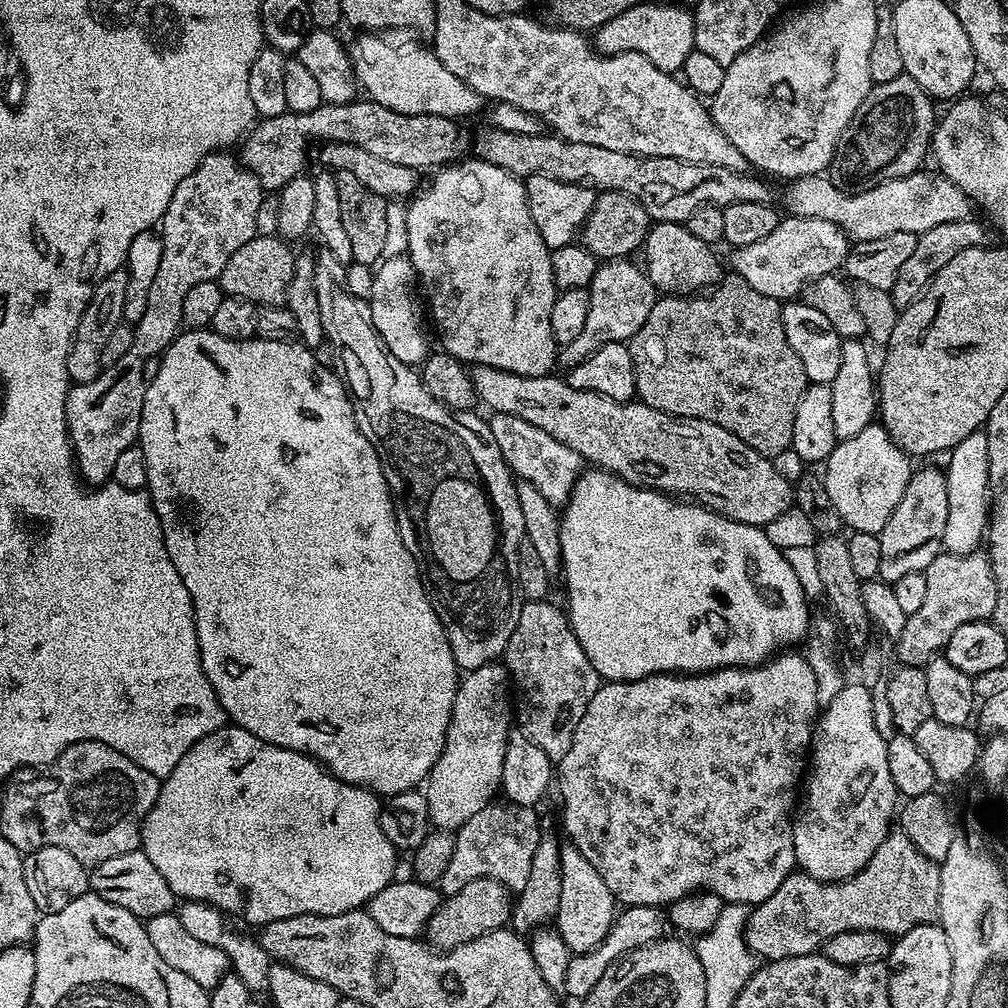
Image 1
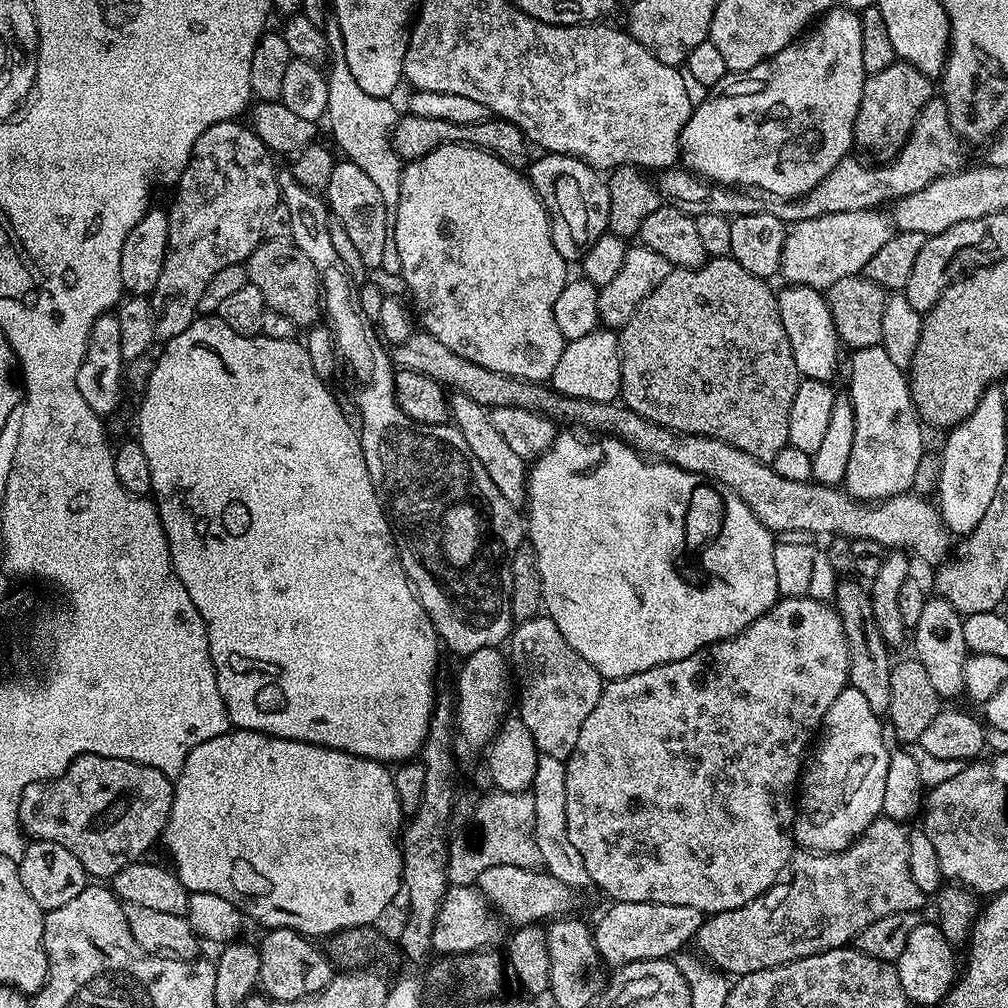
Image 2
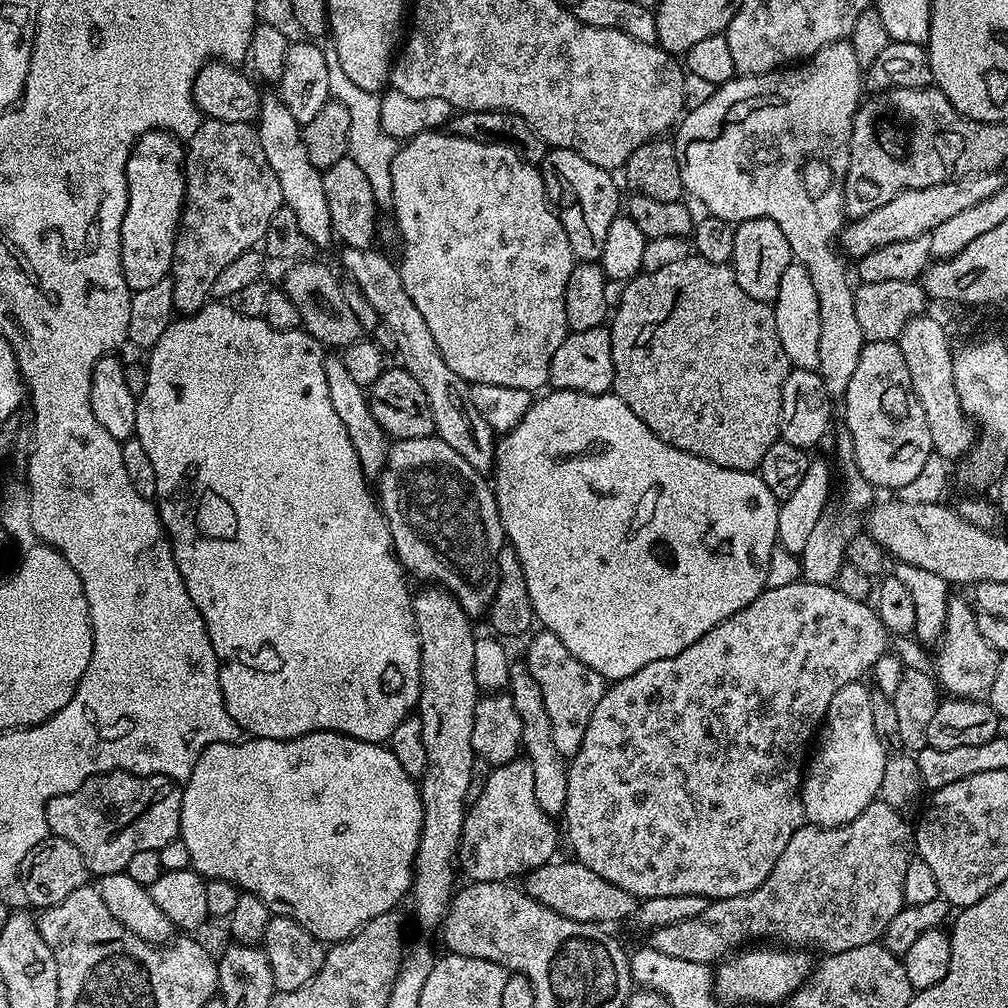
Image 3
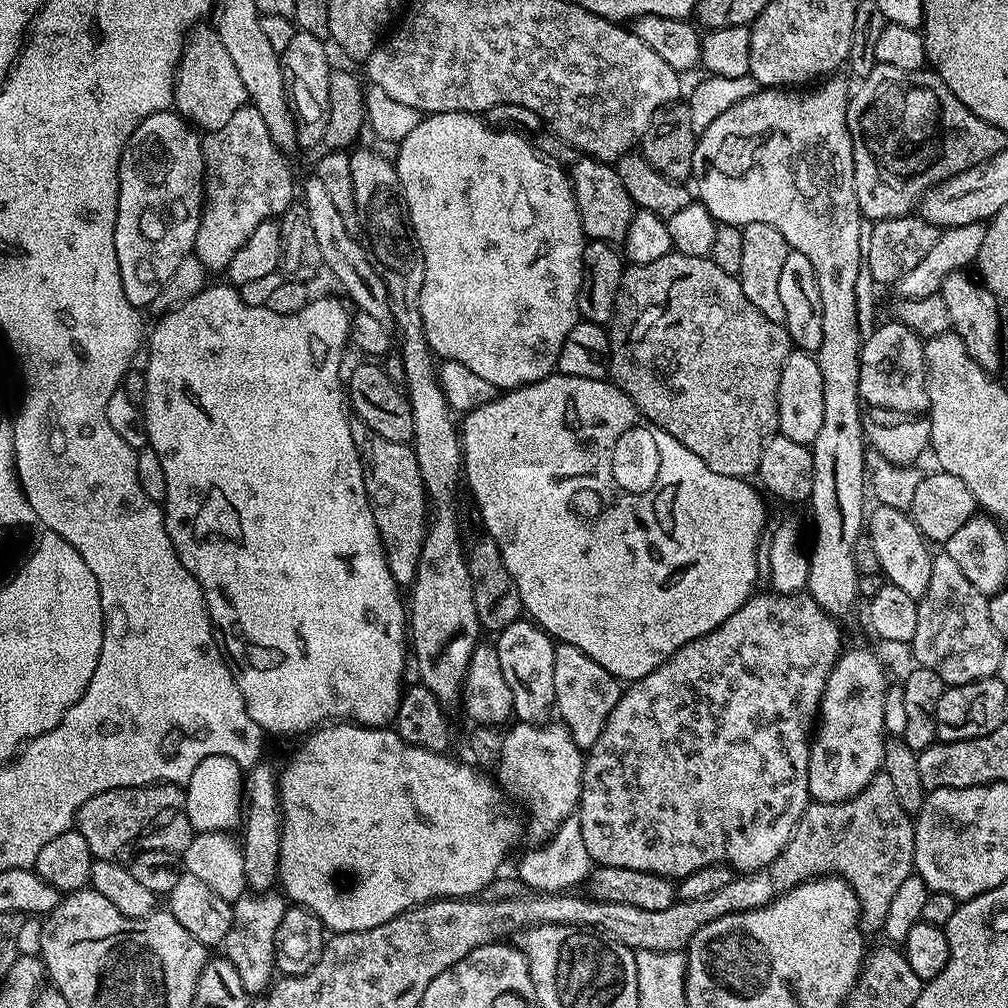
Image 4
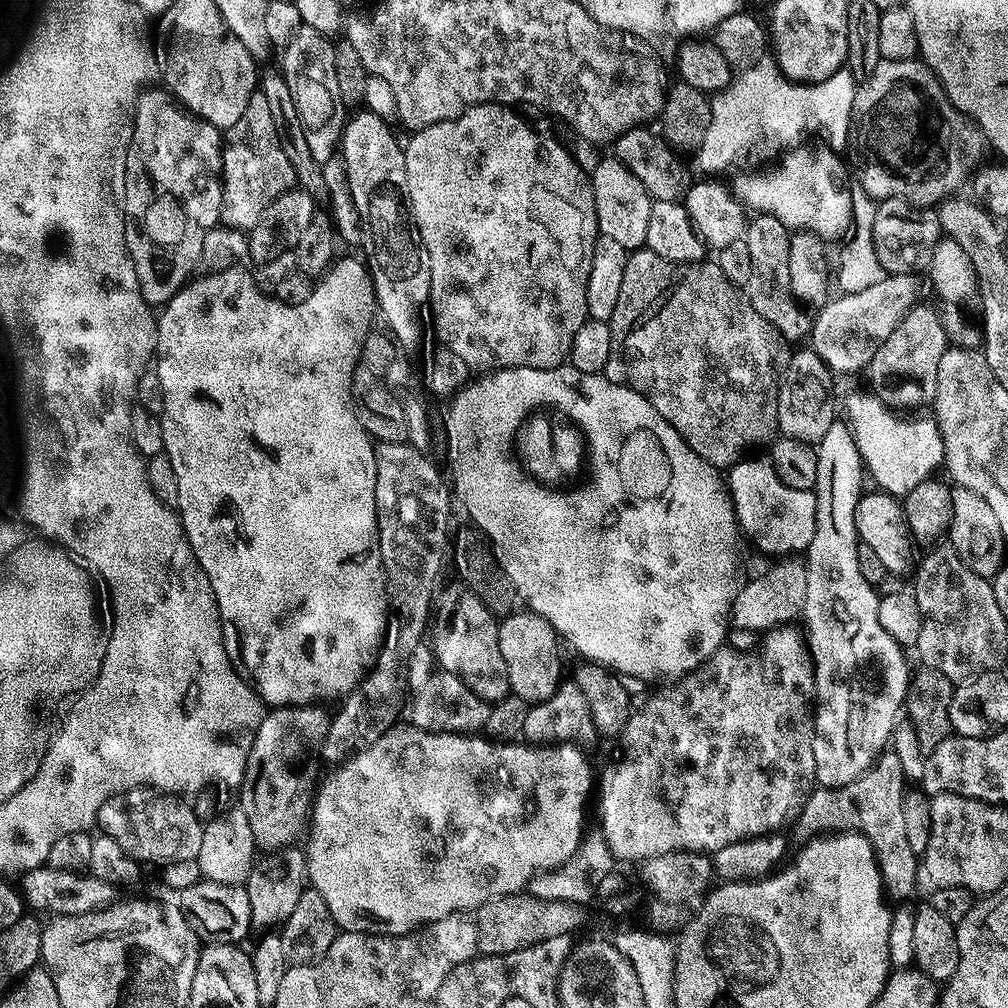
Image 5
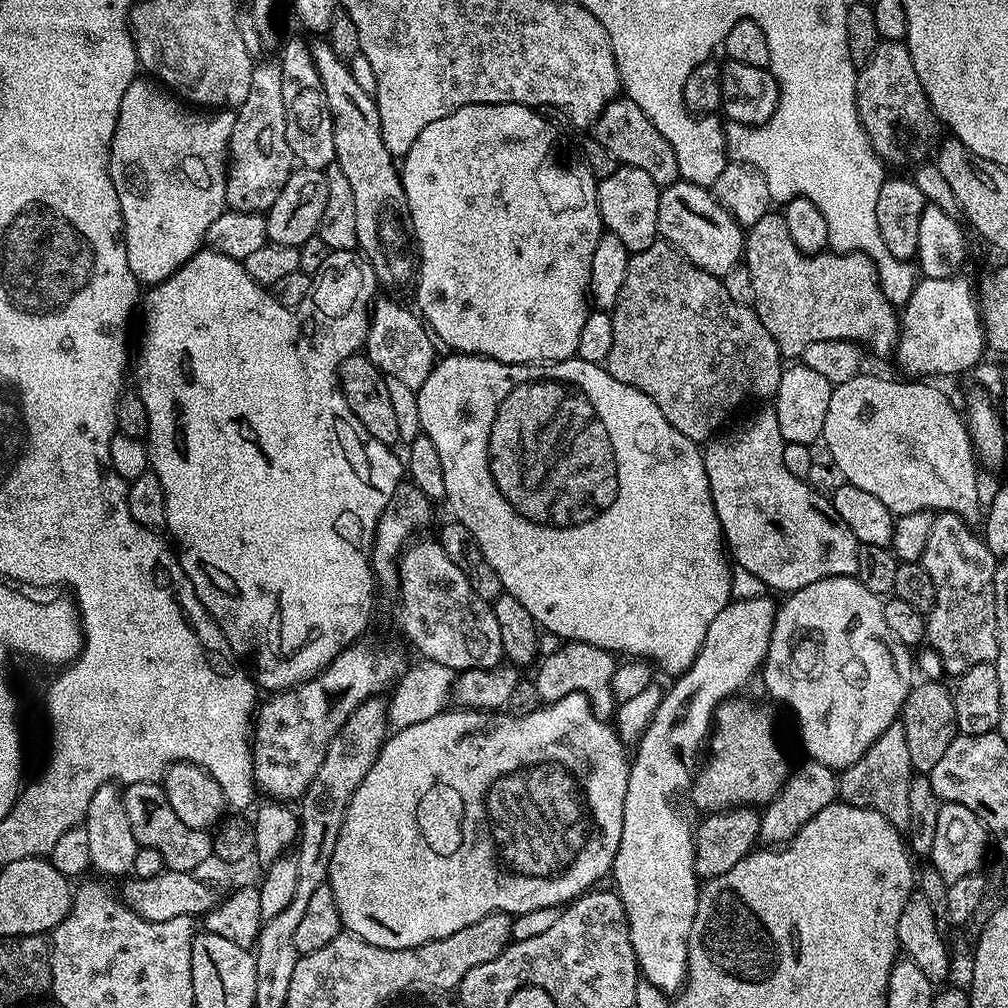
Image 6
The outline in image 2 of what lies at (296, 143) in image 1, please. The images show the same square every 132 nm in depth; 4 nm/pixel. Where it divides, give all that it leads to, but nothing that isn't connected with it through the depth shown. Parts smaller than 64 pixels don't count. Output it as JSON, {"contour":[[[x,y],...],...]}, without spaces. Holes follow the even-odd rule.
{"contour":[[[404,114],[397,119],[391,140],[397,154],[404,162],[422,158],[426,154],[430,154],[430,150],[438,150],[438,146],[468,144],[472,148],[481,148],[483,152],[497,156],[499,160],[506,162],[506,166],[511,168],[524,170],[530,163],[528,137],[516,124],[499,118],[489,118],[473,124],[459,124],[458,122],[442,122],[442,118],[418,118],[411,114]]]}

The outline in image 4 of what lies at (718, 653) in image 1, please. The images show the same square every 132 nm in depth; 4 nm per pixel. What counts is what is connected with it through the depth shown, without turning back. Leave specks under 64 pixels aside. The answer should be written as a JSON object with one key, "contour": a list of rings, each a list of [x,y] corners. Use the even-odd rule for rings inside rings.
{"contour":[[[553,374],[547,376],[544,380],[527,384],[521,388],[501,391],[490,402],[486,402],[482,406],[475,408],[473,412],[467,413],[463,417],[463,420],[462,476],[466,484],[468,480],[468,488],[472,491],[473,498],[476,499],[476,508],[480,511],[481,522],[484,523],[483,531],[491,536],[492,541],[500,548],[502,562],[506,562],[506,570],[510,570],[510,578],[514,578],[514,586],[518,586],[518,594],[522,598],[524,612],[535,623],[539,624],[552,637],[553,641],[569,644],[570,646],[578,646],[578,650],[582,650],[590,658],[594,658],[594,662],[598,662],[598,666],[605,668],[617,680],[621,682],[641,680],[646,674],[658,670],[658,666],[665,664],[682,646],[686,646],[691,640],[702,638],[707,632],[712,632],[722,622],[726,622],[726,618],[730,618],[730,614],[734,614],[734,610],[742,607],[757,591],[756,551],[758,550],[760,540],[765,535],[764,523],[768,520],[767,514],[764,513],[763,498],[748,485],[751,483],[747,479],[739,476],[718,474],[718,470],[710,470],[710,466],[706,466],[706,462],[702,462],[702,458],[698,458],[698,454],[686,450],[686,446],[682,446],[682,442],[678,442],[678,438],[666,434],[660,428],[653,428],[651,422],[636,409],[634,402],[630,402],[627,394],[607,379],[591,380],[590,378],[574,378],[573,376]]]}

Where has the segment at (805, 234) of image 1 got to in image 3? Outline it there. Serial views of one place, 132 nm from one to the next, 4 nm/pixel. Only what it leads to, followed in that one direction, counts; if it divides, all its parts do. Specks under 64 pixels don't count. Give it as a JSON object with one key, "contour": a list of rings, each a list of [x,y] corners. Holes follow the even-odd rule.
{"contour":[[[999,171],[975,172],[945,184],[935,184],[925,188],[905,188],[886,206],[878,206],[878,210],[870,210],[870,214],[857,216],[845,223],[842,229],[842,248],[849,257],[859,258],[870,254],[870,250],[878,250],[878,246],[886,246],[886,242],[906,242],[906,238],[918,238],[929,235],[934,226],[954,218],[961,210],[970,210],[970,206],[978,206],[986,198],[998,191],[1006,183]]]}

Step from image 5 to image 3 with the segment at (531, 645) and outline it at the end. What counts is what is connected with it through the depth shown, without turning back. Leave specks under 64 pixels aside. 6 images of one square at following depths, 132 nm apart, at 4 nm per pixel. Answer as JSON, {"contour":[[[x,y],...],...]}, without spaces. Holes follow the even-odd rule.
{"contour":[[[520,662],[511,665],[506,688],[514,702],[514,710],[518,710],[518,718],[522,721],[520,747],[534,770],[534,798],[538,798],[538,806],[542,806],[548,816],[559,817],[566,806],[568,760],[554,743],[554,733],[550,731],[550,714],[546,714],[546,702],[542,702],[542,690],[538,690],[538,682],[534,682],[530,670]]]}

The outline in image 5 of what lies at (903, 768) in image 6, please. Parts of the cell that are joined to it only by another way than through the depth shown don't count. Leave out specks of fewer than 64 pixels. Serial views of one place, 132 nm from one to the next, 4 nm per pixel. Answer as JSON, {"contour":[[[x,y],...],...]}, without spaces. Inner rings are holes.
{"contour":[[[891,750],[881,752],[871,768],[866,769],[854,782],[841,788],[813,787],[804,807],[800,809],[794,826],[800,842],[807,842],[821,834],[833,832],[860,832],[867,836],[876,852],[876,864],[884,879],[884,891],[893,901],[908,896],[916,888],[918,858],[906,838],[903,800],[906,777],[898,754]]]}

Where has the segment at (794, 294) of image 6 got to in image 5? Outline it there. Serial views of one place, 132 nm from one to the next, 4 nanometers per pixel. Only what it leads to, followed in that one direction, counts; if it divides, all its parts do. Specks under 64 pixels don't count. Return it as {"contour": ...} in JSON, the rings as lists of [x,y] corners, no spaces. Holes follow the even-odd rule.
{"contour":[[[756,214],[747,221],[742,239],[750,249],[750,278],[746,285],[748,300],[789,342],[796,342],[812,331],[812,320],[807,316],[790,288],[790,242],[789,228],[778,218],[767,214]]]}

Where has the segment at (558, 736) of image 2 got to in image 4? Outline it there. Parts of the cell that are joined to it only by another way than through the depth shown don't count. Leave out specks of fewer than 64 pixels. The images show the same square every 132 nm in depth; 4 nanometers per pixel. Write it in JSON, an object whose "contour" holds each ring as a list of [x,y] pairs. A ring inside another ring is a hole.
{"contour":[[[556,644],[554,654],[554,694],[555,711],[560,712],[559,719],[570,730],[574,742],[581,750],[587,750],[598,742],[598,734],[606,726],[610,714],[620,701],[621,681],[611,676],[594,658],[590,658],[578,646]]]}

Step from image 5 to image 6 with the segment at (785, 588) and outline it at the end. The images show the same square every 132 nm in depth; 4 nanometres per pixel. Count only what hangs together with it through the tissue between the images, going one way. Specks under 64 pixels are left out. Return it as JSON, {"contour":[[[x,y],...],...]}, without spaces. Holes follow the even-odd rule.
{"contour":[[[766,595],[753,600],[732,600],[714,617],[694,662],[675,677],[676,685],[661,695],[658,710],[641,736],[640,743],[635,745],[630,760],[626,802],[622,806],[622,838],[618,842],[618,854],[612,863],[610,876],[616,879],[614,891],[626,910],[639,975],[665,994],[679,993],[688,979],[688,939],[701,889],[696,874],[694,824],[688,821],[680,805],[680,796],[687,797],[694,783],[692,759],[699,754],[703,744],[705,747],[709,743],[716,709],[743,693],[740,691],[751,682],[752,675],[761,671],[768,656],[778,607],[777,601],[772,599],[771,595]]]}

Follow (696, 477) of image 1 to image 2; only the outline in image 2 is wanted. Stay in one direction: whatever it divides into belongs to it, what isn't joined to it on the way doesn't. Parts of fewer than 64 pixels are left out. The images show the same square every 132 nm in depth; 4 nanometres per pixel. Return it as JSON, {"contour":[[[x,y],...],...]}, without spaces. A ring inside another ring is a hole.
{"contour":[[[423,330],[413,332],[410,338],[395,345],[390,355],[395,367],[414,369],[416,373],[426,374],[449,389],[466,394],[489,410],[508,407],[530,409],[547,415],[556,422],[565,420],[568,423],[565,425],[568,426],[581,424],[584,428],[597,428],[597,433],[615,436],[645,457],[722,482],[730,490],[734,490],[734,494],[738,494],[738,498],[742,498],[746,506],[750,506],[758,522],[762,522],[762,526],[766,526],[773,534],[811,532],[816,538],[845,536],[850,541],[870,538],[870,542],[878,542],[886,550],[903,550],[908,554],[916,552],[918,559],[929,560],[932,566],[949,559],[950,533],[940,516],[940,509],[933,501],[931,504],[920,496],[901,494],[885,500],[865,502],[853,500],[847,491],[836,486],[815,482],[786,482],[786,478],[780,477],[771,463],[754,458],[724,440],[713,436],[686,436],[683,432],[674,432],[671,428],[650,422],[645,416],[639,416],[616,402],[603,404],[570,398],[558,394],[543,383],[520,380],[487,370],[486,367],[455,354],[454,350],[447,349],[438,338]]]}

